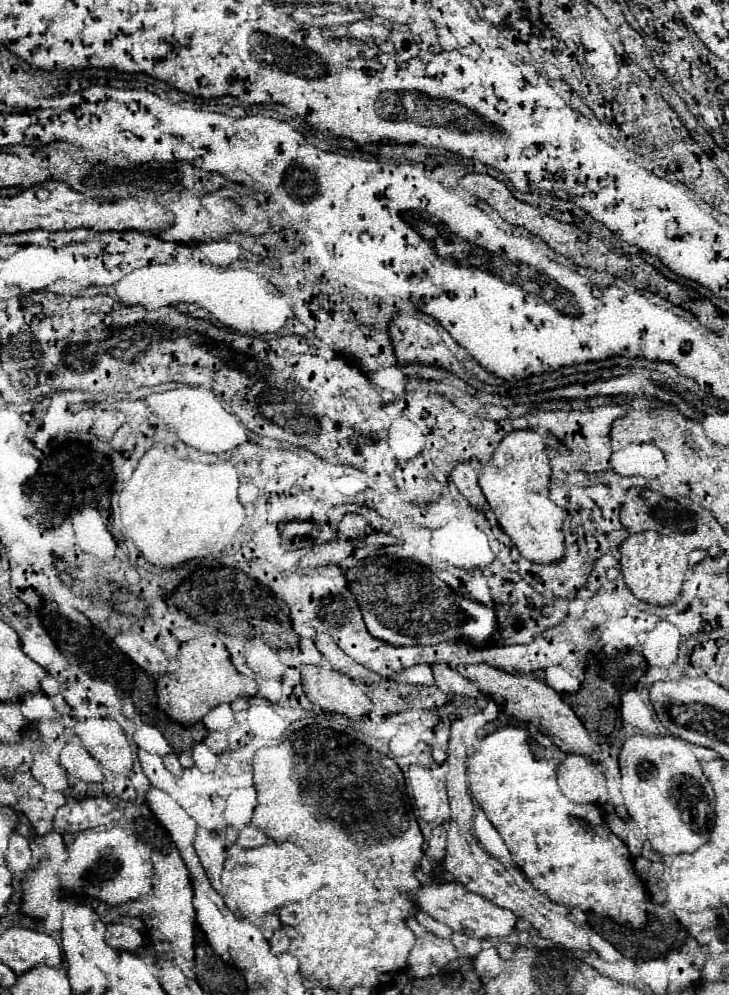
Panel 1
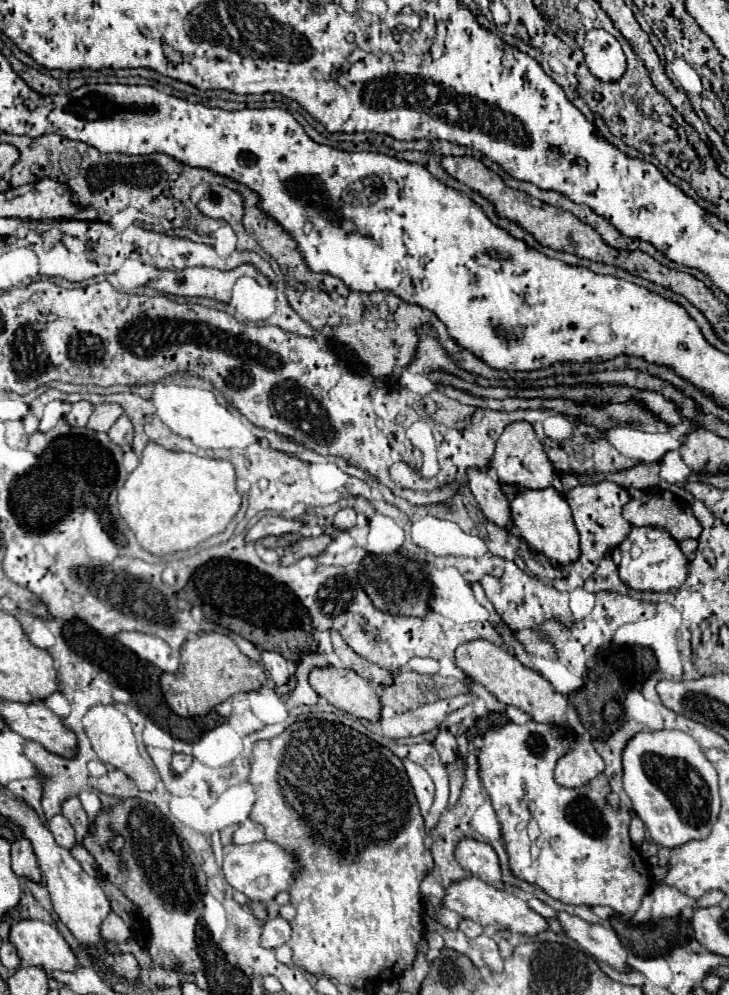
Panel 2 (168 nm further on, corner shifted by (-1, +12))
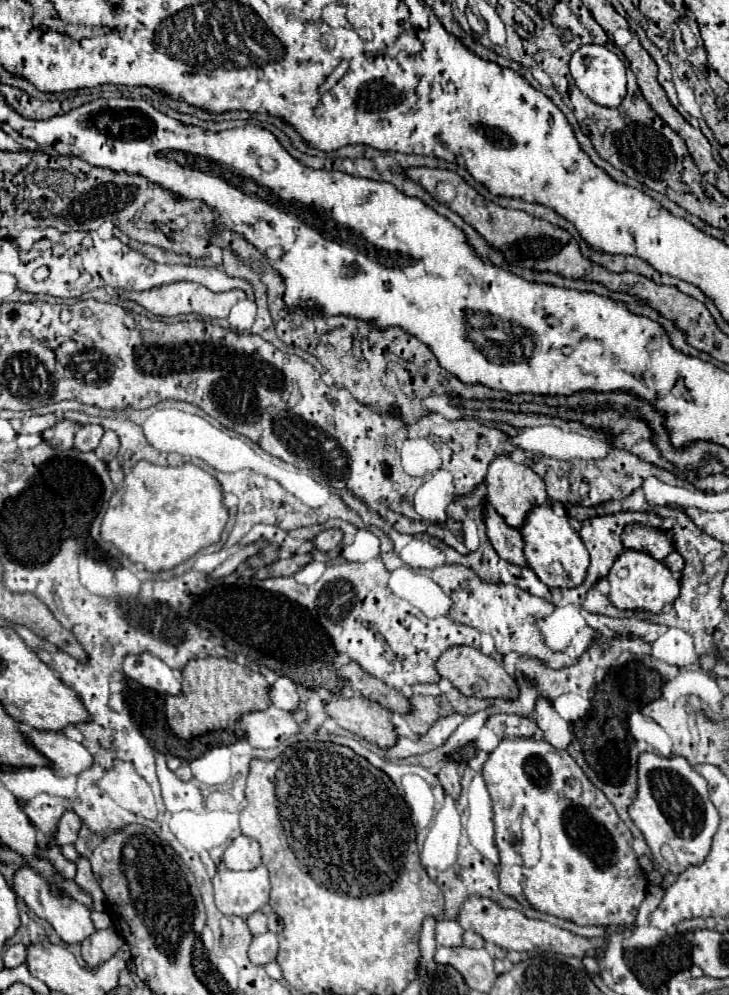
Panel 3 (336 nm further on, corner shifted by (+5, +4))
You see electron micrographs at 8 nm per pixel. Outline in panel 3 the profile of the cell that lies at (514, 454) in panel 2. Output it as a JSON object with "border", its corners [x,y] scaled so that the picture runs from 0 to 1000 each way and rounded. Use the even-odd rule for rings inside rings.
{"border":[[[684,458],[674,464],[671,474],[668,474],[668,503],[679,511],[684,519],[701,529],[701,531],[715,531],[723,517],[728,515],[731,509],[742,509],[750,505],[750,494],[745,482],[720,466],[706,466],[698,458]]]}

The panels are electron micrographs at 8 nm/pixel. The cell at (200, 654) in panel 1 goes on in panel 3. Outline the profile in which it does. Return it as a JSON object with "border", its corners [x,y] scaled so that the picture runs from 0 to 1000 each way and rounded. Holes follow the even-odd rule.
{"border":[[[270,661],[251,671],[251,693],[246,699],[229,699],[226,718],[235,734],[246,742],[267,742],[289,734],[309,734],[314,728],[328,726],[339,716],[369,712],[372,687],[347,671],[328,669],[311,661]]]}

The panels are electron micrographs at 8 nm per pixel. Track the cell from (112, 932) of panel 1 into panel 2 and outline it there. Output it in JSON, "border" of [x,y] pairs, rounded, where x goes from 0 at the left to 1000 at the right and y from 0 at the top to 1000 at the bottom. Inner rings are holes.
{"border":[[[152,917],[139,929],[139,941],[144,941],[144,945],[150,945],[150,947],[166,949],[166,947],[174,947],[177,943],[182,943],[182,937],[177,935],[177,931],[169,927],[166,921]]]}

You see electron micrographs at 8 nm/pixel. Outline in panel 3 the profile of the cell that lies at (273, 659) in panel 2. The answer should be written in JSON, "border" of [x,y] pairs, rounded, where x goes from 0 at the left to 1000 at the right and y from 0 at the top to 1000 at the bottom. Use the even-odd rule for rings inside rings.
{"border":[[[391,679],[380,681],[380,685],[372,689],[369,702],[372,702],[374,710],[380,710],[380,712],[385,712],[391,716],[405,716],[410,712],[410,708],[413,708],[405,685],[391,681]]]}

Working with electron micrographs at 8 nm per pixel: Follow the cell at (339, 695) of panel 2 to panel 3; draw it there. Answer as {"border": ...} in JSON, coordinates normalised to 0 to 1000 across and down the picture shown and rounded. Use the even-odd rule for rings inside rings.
{"border":[[[465,699],[460,706],[446,708],[446,714],[468,732],[520,752],[536,752],[545,746],[536,716],[503,702]]]}

